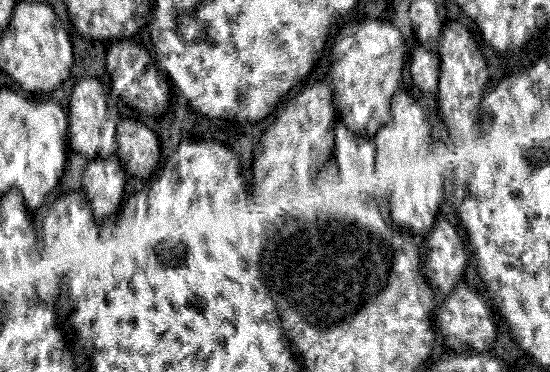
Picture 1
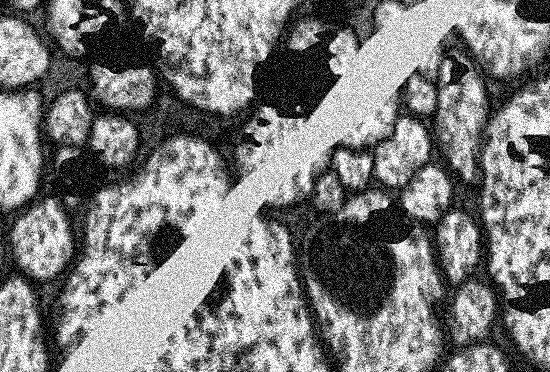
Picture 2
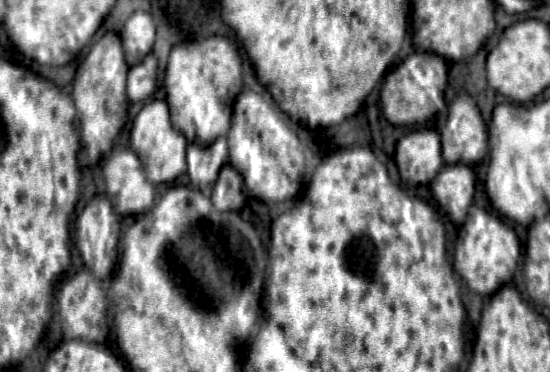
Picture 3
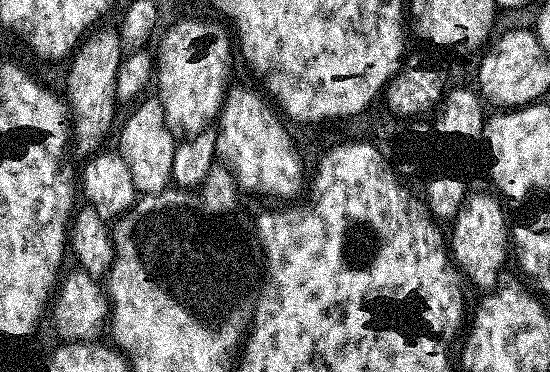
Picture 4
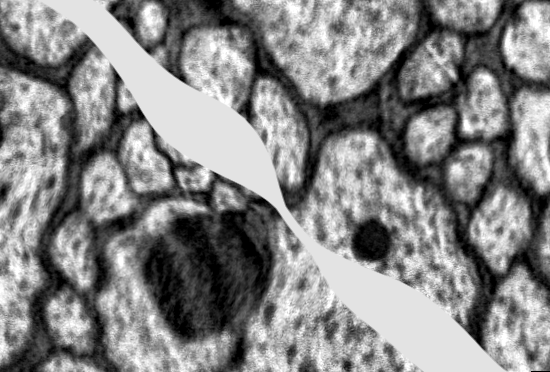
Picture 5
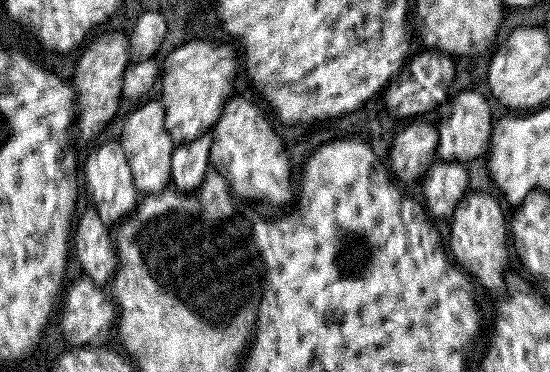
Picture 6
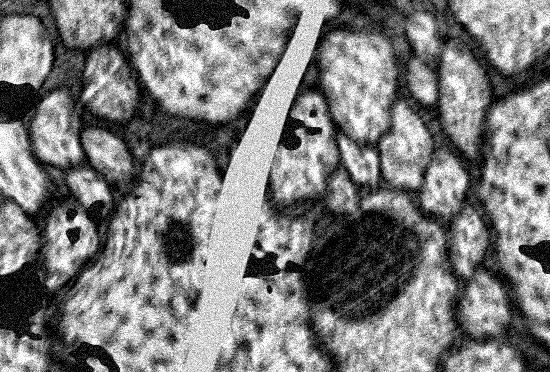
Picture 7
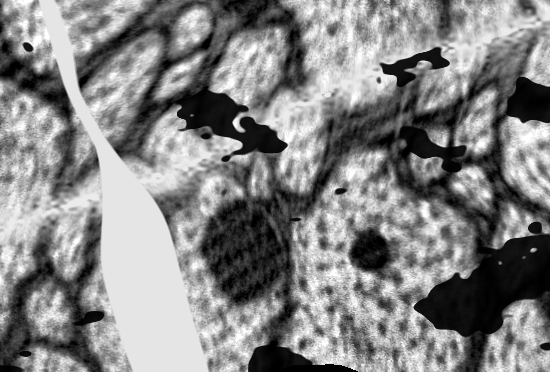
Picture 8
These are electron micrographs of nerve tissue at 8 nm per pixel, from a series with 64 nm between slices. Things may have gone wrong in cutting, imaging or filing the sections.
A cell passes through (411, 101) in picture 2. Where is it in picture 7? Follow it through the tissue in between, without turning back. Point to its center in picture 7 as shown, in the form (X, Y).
(421, 81)

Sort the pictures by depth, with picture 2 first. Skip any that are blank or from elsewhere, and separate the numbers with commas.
2, 3, 8, 5, 7, 1, 6, 4

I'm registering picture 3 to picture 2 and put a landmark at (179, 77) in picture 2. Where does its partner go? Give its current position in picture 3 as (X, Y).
(357, 89)

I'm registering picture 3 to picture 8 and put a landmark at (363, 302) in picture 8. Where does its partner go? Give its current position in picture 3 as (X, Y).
(347, 316)

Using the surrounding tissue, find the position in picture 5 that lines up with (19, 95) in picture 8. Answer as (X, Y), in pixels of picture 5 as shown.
(22, 79)

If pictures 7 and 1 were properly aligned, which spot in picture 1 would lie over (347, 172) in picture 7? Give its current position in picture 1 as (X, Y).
(337, 171)

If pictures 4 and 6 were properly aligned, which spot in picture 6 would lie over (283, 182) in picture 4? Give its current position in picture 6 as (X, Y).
(271, 186)

